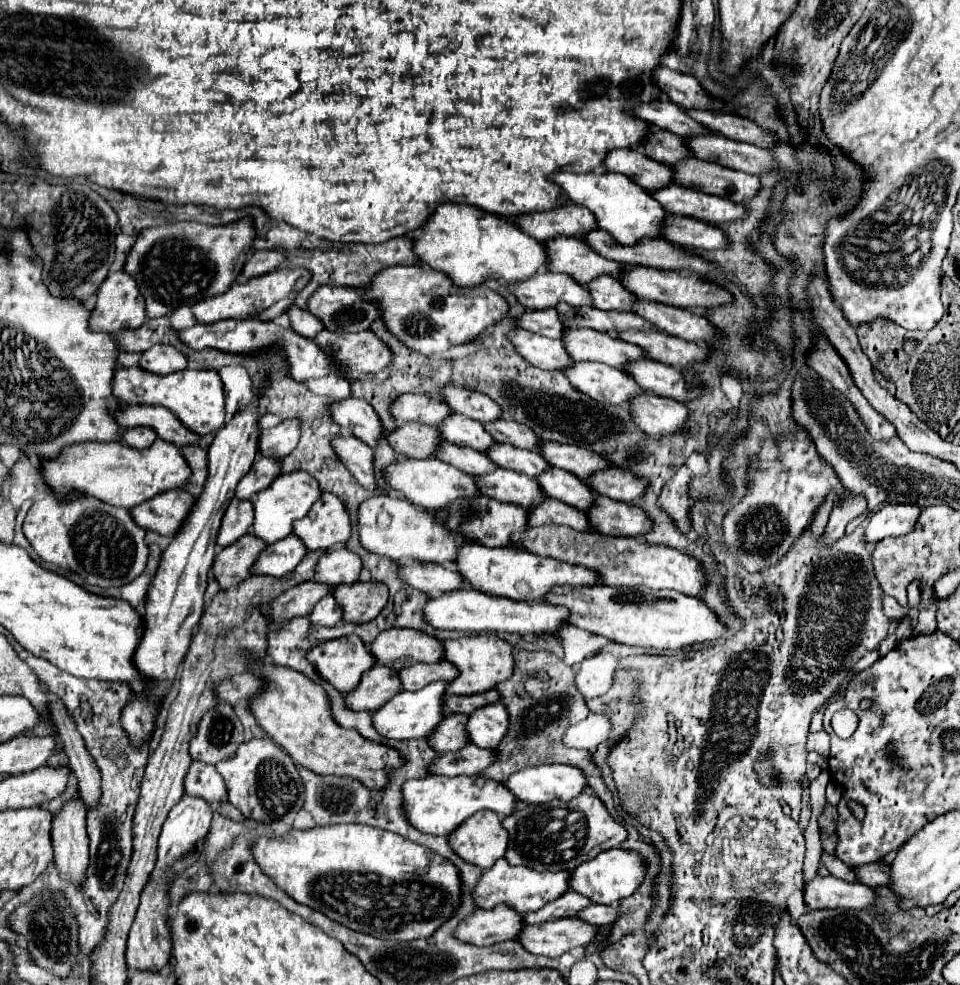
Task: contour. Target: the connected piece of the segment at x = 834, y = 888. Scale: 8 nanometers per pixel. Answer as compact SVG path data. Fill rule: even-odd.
M832 875L812 879L804 889L804 903L810 909L872 909L876 893L862 883L846 883Z

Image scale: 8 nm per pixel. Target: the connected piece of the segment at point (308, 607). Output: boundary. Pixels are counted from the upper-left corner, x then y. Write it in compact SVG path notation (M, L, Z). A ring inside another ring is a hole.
M306 581L302 585L296 585L292 589L288 589L286 593L282 593L278 597L278 601L272 601L268 605L264 605L264 613L272 619L272 631L280 629L280 625L284 625L284 621L288 621L288 617L298 617L298 615L310 615L314 605L330 595L332 587L318 583L318 581Z

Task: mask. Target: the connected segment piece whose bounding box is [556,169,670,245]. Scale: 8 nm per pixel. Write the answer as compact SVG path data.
M602 169L600 173L586 173L586 175L560 173L556 181L564 185L564 193L568 193L568 199L572 203L578 203L594 213L598 221L598 229L608 231L622 245L636 245L642 239L662 237L670 213L634 179L624 177L622 173L612 173L612 171L604 173Z

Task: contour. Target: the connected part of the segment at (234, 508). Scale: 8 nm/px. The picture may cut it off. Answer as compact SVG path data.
M234 497L228 505L228 511L222 519L222 527L218 533L218 545L228 547L242 535L246 535L254 521L254 507L250 501L240 501Z

